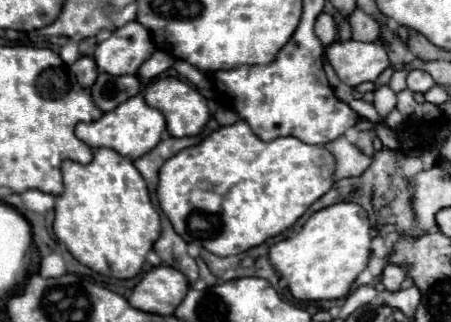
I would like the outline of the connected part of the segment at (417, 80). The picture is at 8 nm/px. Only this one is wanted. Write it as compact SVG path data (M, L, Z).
M416 68L408 72L408 88L410 90L414 90L414 92L426 92L432 86L434 86L434 80L432 80L432 76L428 72L416 70Z

